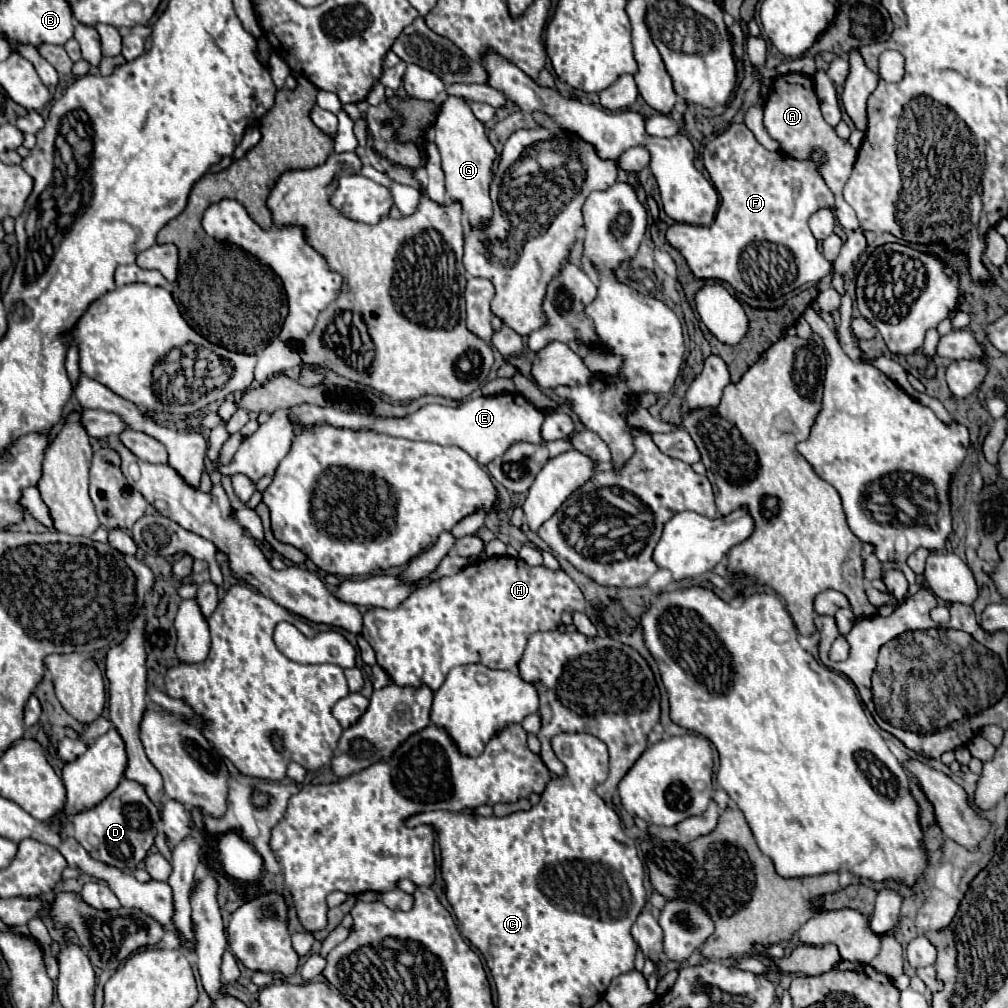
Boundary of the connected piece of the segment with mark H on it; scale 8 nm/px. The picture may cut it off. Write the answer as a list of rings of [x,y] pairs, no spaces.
[[[501,556],[487,558],[465,566],[455,576],[445,576],[433,584],[415,590],[399,608],[371,608],[363,614],[361,636],[367,638],[377,654],[377,664],[391,676],[397,686],[419,688],[427,686],[433,692],[445,682],[453,666],[483,664],[491,670],[515,670],[523,656],[527,638],[539,630],[555,630],[561,624],[563,612],[583,612],[585,598],[579,586],[563,572],[547,570],[545,566],[529,566],[521,558]]]

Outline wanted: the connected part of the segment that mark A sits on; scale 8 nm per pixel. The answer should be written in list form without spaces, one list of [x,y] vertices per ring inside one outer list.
[[[805,74],[777,76],[773,80],[773,92],[769,92],[769,96],[765,100],[763,124],[765,124],[765,130],[771,134],[771,138],[777,140],[781,150],[787,152],[789,156],[803,160],[811,154],[813,148],[821,150],[827,156],[827,162],[819,168],[819,172],[821,172],[825,184],[835,194],[835,216],[845,230],[859,230],[859,220],[855,218],[855,210],[851,210],[851,206],[843,198],[843,186],[853,170],[857,150],[849,144],[849,140],[839,138],[835,128],[823,120],[821,110],[819,110],[819,100],[813,90],[813,80]]]

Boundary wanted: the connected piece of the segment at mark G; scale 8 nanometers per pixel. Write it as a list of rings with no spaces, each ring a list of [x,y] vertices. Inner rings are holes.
[[[449,96],[441,104],[441,110],[435,122],[435,146],[443,158],[447,196],[451,198],[451,202],[461,204],[461,210],[467,214],[469,226],[473,230],[485,230],[493,214],[489,184],[493,180],[491,168],[497,154],[485,134],[485,126],[473,116],[469,104],[463,98]]]

